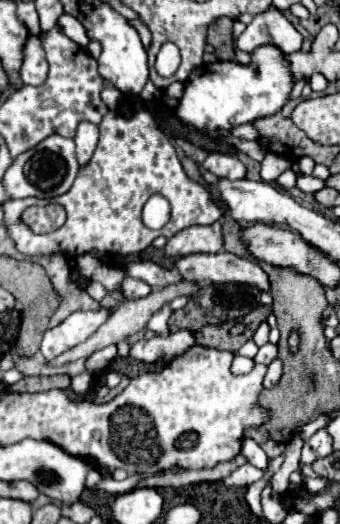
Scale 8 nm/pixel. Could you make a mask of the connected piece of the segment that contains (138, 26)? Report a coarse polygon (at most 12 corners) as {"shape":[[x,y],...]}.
{"shape":[[128,20],[128,24],[140,34],[144,46],[150,44],[150,30],[138,20]]}

